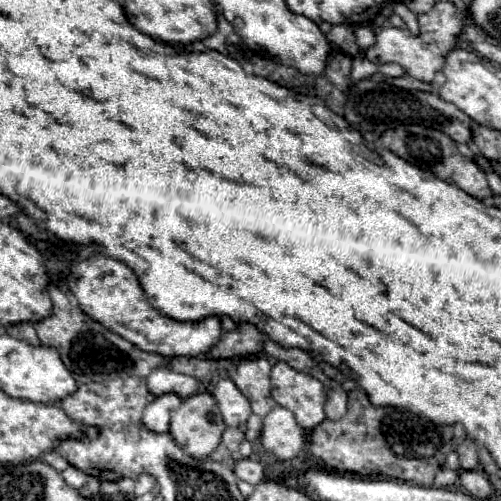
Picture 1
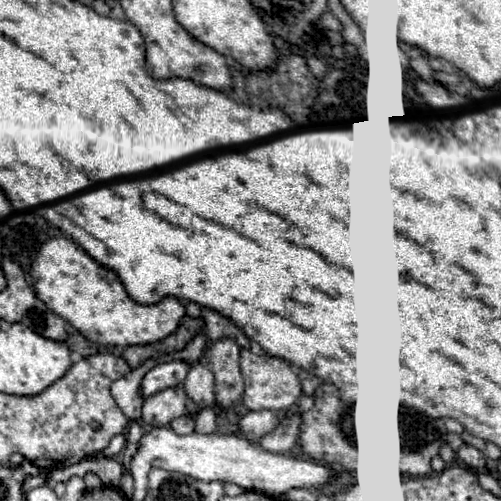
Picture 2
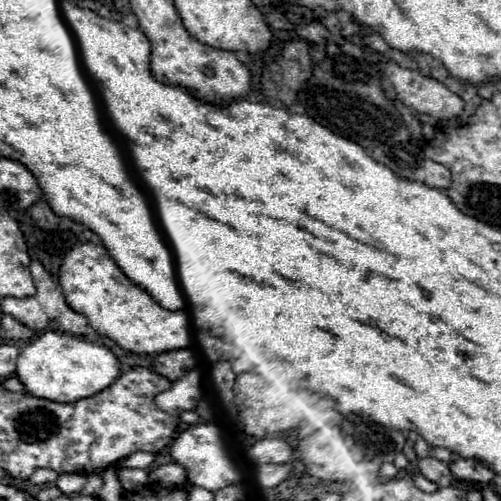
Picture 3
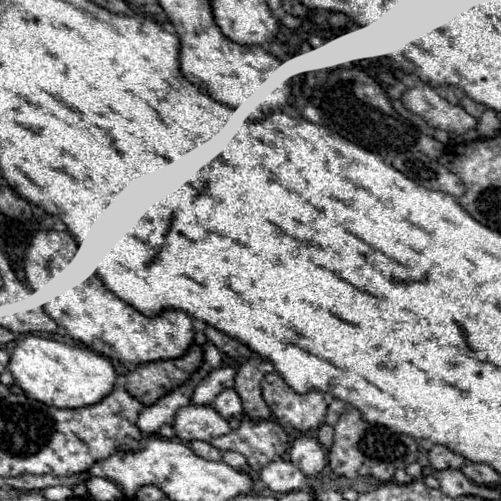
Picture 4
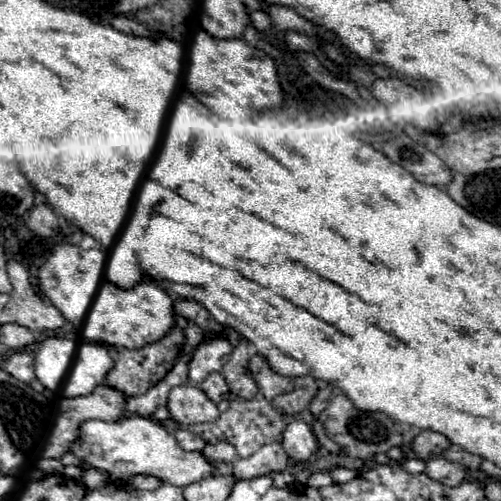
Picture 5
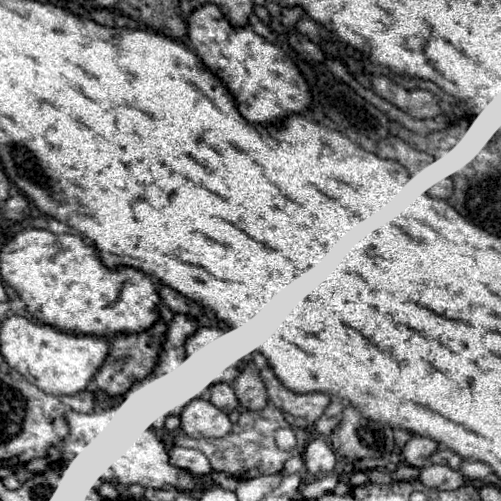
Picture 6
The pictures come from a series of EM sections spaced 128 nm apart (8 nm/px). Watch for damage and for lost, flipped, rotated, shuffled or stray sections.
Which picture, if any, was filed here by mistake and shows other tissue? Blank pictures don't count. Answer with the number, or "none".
none

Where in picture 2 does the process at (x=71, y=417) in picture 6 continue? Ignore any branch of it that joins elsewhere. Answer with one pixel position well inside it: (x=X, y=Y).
(x=206, y=457)

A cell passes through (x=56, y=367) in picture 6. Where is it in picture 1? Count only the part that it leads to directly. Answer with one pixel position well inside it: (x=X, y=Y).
(x=35, y=374)

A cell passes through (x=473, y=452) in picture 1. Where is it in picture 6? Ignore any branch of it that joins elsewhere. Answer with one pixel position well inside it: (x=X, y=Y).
(x=436, y=477)

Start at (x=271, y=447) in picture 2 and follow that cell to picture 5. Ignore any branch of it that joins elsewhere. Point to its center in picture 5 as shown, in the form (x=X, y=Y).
(x=272, y=458)

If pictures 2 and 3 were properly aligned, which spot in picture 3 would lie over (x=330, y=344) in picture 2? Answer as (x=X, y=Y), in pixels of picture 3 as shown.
(x=327, y=356)

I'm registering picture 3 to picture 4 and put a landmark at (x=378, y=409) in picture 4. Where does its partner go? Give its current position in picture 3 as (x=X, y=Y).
(x=353, y=400)

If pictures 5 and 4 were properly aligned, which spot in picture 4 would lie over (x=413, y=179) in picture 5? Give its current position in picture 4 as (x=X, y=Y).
(x=421, y=191)

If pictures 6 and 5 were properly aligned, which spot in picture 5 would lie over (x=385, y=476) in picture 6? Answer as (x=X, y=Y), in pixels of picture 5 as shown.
(x=377, y=467)

